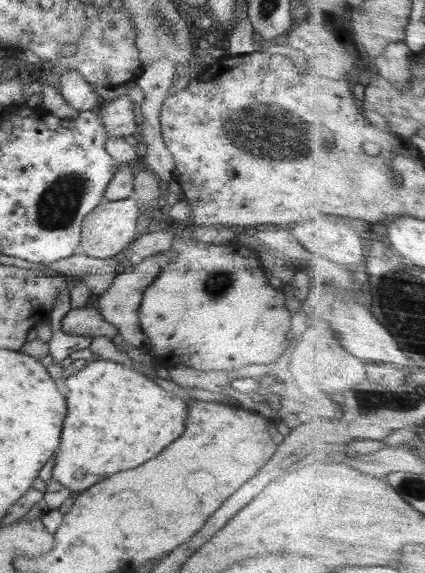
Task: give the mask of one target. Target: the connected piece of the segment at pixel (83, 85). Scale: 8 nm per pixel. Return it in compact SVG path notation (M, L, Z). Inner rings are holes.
M70 69L58 76L58 92L78 112L97 109L101 99L94 90L78 70Z

